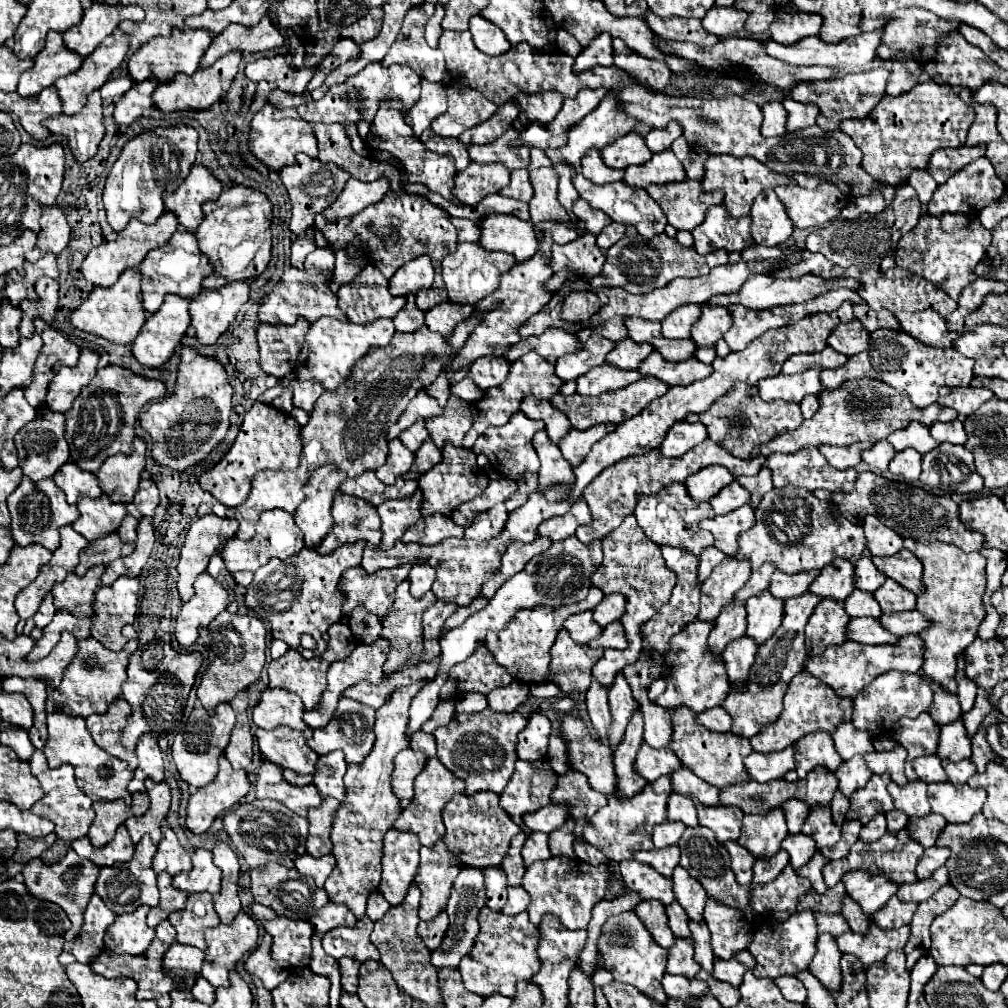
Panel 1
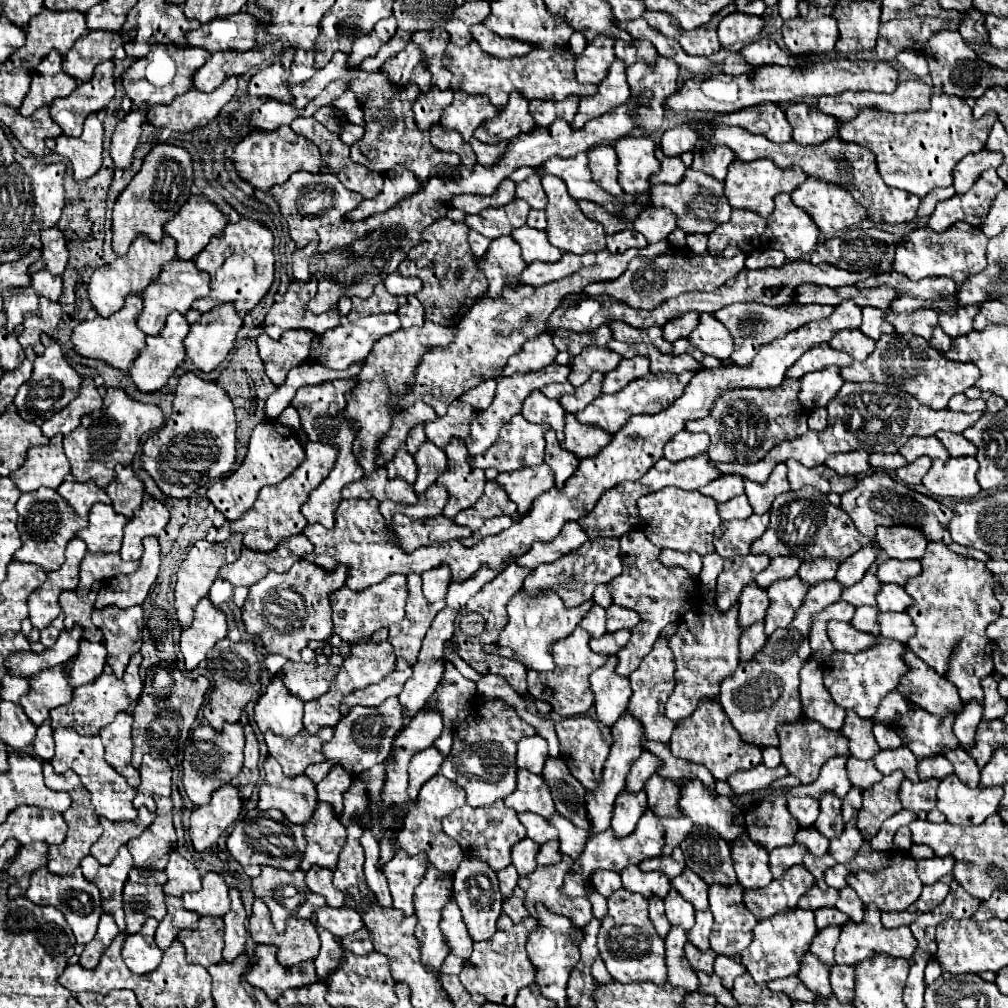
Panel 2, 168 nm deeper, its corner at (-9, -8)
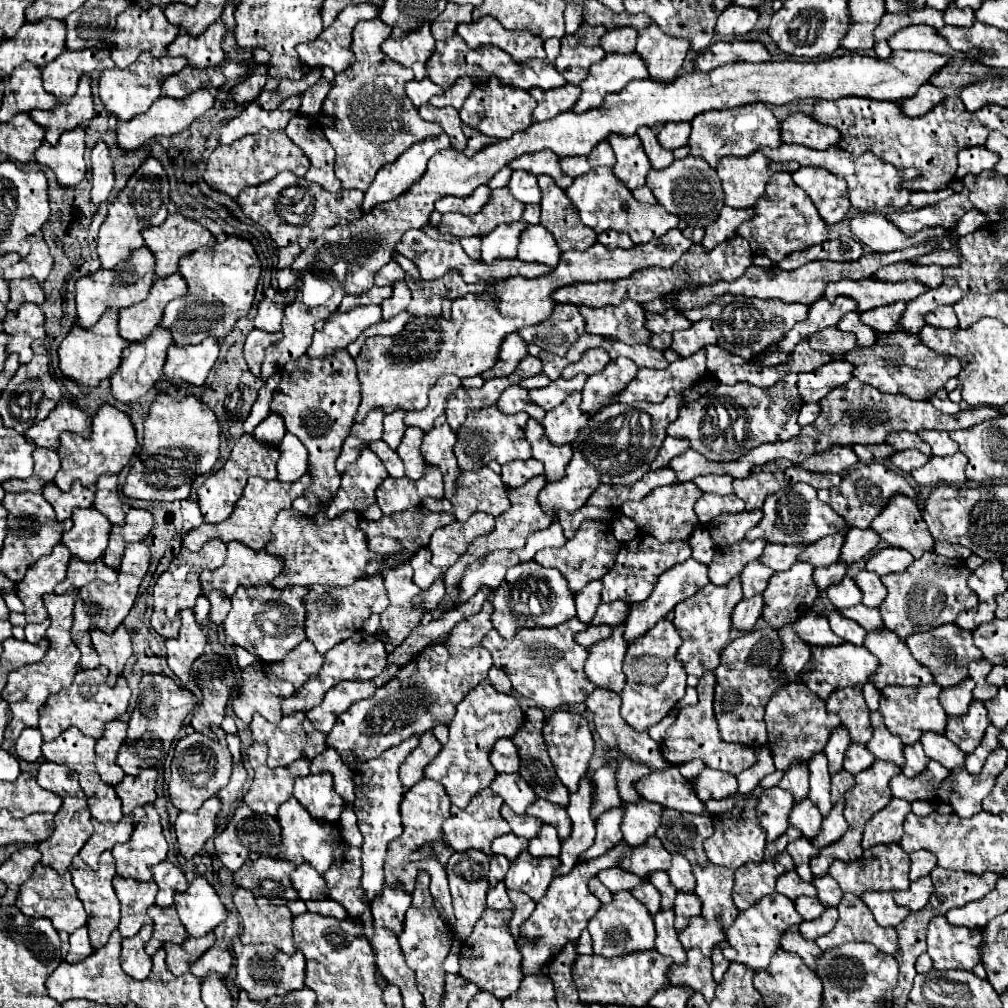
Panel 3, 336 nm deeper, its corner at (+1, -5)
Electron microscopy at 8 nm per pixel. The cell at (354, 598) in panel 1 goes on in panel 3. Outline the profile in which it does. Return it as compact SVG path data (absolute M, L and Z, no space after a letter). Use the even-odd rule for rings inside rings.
M378 574L364 580L356 580L356 584L348 588L330 588L328 594L322 592L320 584L310 584L308 594L304 596L304 608L308 610L308 620L304 622L304 630L308 640L314 642L316 650L324 654L330 648L334 648L334 644L350 638L356 630L360 630L362 622L370 614L384 612L386 606L388 606L388 596L386 596L384 580ZM322 598L326 604L322 604Z

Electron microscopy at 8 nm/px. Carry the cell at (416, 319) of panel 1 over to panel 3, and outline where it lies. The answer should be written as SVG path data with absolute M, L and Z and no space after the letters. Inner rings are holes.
M398 280L392 288L394 288L392 298L388 298L388 300L384 300L384 304L380 304L384 320L390 320L396 314L404 312L408 308L408 304L410 304L410 290L408 290L408 286L406 286L404 280Z

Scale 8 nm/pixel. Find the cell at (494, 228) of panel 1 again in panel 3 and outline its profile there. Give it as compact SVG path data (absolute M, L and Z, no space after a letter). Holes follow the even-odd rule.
M540 224L528 226L522 236L520 236L520 246L518 246L518 258L524 262L540 262L548 264L550 268L556 268L560 260L560 248L554 240L554 236L542 228Z

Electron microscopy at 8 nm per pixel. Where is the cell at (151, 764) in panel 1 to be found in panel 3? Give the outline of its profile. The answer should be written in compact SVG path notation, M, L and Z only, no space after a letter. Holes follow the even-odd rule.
M142 768L140 770L140 780L122 780L120 784L114 786L122 800L122 810L124 814L132 814L134 808L140 808L144 804L152 804L156 800L154 792L156 784L156 770L154 768Z

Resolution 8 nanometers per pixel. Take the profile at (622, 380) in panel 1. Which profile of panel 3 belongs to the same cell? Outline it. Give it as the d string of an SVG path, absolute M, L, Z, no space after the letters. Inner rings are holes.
M578 374L570 380L564 380L564 378L558 378L554 382L550 382L550 386L546 388L538 388L538 390L528 390L530 392L530 400L534 404L540 404L540 408L544 408L546 412L556 408L558 404L564 402L564 398L576 390L582 390L584 388L584 382L586 382L586 376L584 374Z

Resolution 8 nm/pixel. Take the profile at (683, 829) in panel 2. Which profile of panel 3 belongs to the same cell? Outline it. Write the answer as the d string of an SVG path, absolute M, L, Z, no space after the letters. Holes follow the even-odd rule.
M644 798L640 804L626 804L622 800L622 834L628 844L636 846L642 844L648 836L654 836L656 828L660 826L660 816L662 816L662 806L660 804L646 802Z

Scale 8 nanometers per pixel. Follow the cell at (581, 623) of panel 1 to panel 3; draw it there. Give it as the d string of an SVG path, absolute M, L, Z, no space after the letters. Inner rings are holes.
M592 580L588 582L580 592L574 594L574 600L576 600L576 616L584 622L584 624L590 624L592 622L592 616L598 608L598 604L602 602L600 600L600 594L602 594L602 580Z

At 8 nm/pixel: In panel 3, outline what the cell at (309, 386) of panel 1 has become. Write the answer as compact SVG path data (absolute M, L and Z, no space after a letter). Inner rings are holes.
M340 348L332 360L312 360L308 356L300 356L284 366L280 384L274 390L272 412L282 416L286 430L308 448L308 470L312 474L312 484L304 490L304 496L294 500L292 508L310 516L316 510L324 510L338 492L340 474L334 464L340 456L342 442L350 432L358 406L360 382L354 360L346 348Z

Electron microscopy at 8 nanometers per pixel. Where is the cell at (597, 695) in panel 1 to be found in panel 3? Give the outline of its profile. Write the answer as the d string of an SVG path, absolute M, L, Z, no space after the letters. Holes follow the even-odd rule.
M624 624L612 628L612 636L592 644L586 658L586 676L596 686L606 686L614 692L620 692L626 684L626 676L622 674L622 660L626 654L628 642L624 640Z

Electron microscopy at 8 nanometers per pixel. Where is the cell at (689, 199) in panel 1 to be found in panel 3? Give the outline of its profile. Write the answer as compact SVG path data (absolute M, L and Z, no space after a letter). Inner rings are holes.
M694 156L674 160L664 170L650 170L646 176L646 186L654 192L658 204L662 204L668 212L672 212L692 228L706 228L708 224L712 224L720 214L720 208L724 206L724 192L720 188L720 178L716 176L716 170L706 160Z

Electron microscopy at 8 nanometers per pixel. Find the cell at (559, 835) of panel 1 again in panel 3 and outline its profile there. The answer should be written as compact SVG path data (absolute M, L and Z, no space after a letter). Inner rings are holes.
M536 800L534 804L528 806L528 814L530 816L538 816L542 822L552 824L558 830L560 840L570 836L570 820L566 814L566 808L560 808L558 804L552 804L548 800Z

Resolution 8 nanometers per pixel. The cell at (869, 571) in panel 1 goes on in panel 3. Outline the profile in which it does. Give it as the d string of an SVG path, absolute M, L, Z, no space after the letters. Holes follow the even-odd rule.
M848 576L840 584L826 588L826 596L834 608L850 608L850 606L860 604L860 600L862 600L860 588Z

